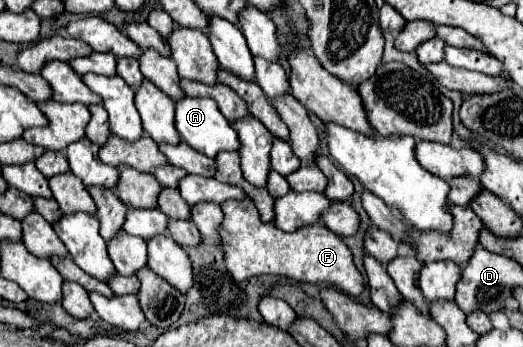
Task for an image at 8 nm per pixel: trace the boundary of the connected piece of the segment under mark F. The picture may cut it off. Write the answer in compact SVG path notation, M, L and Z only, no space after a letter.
M249 197L241 201L223 201L223 223L219 225L223 259L227 271L235 281L243 281L255 275L285 275L295 281L307 283L329 283L345 293L359 297L363 291L363 277L353 263L349 247L341 241L339 235L331 233L325 225L313 223L303 225L291 233L285 233L275 227L275 223L263 223L259 213Z

